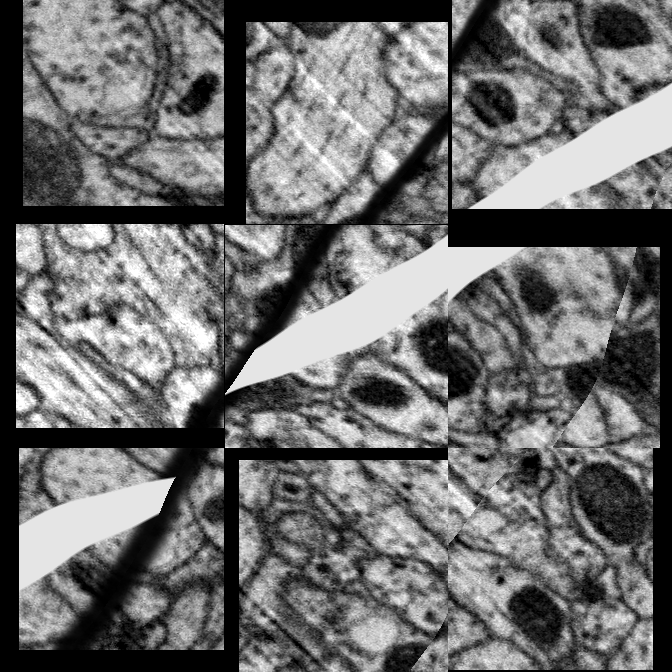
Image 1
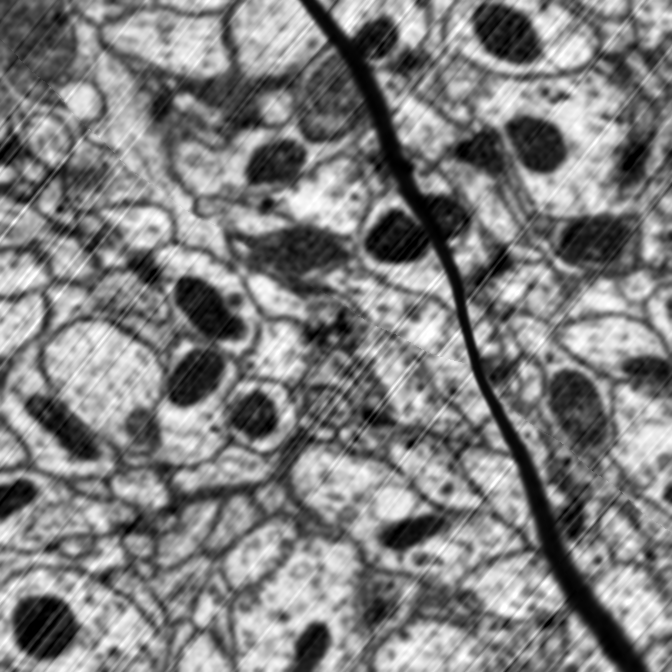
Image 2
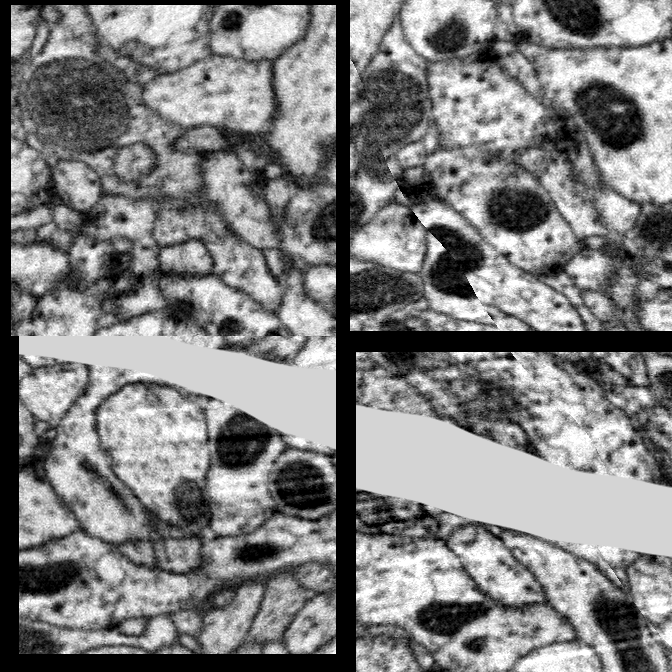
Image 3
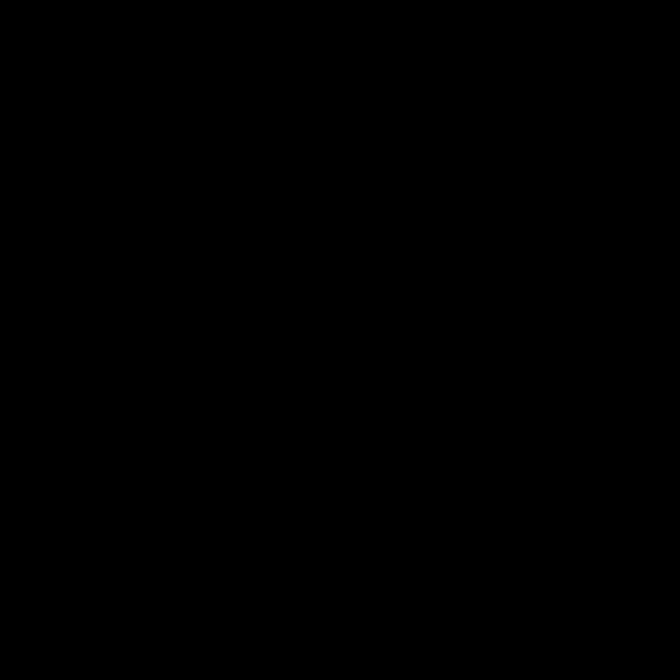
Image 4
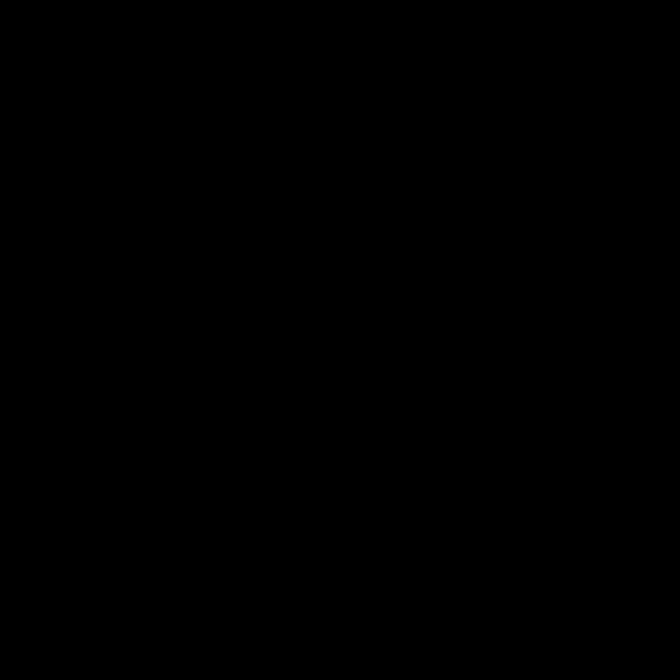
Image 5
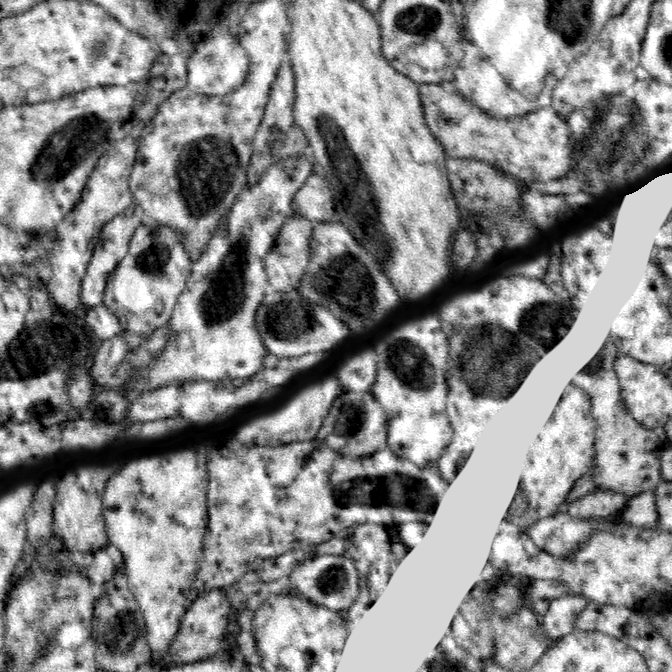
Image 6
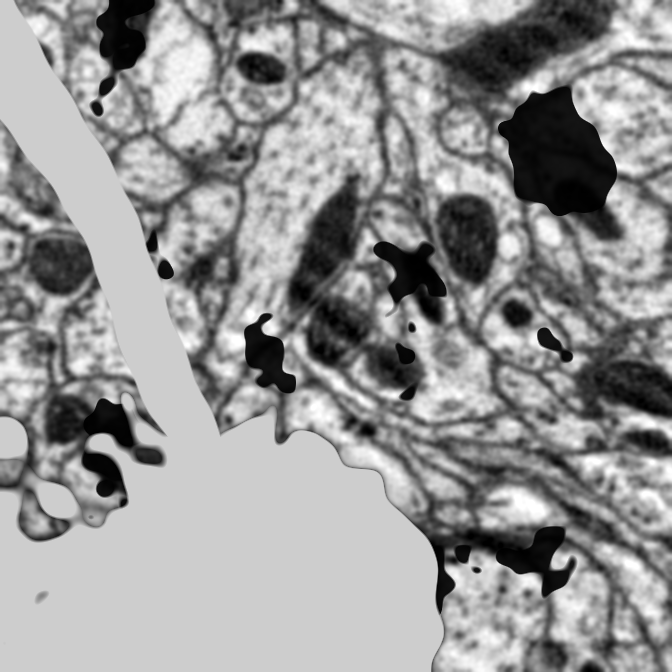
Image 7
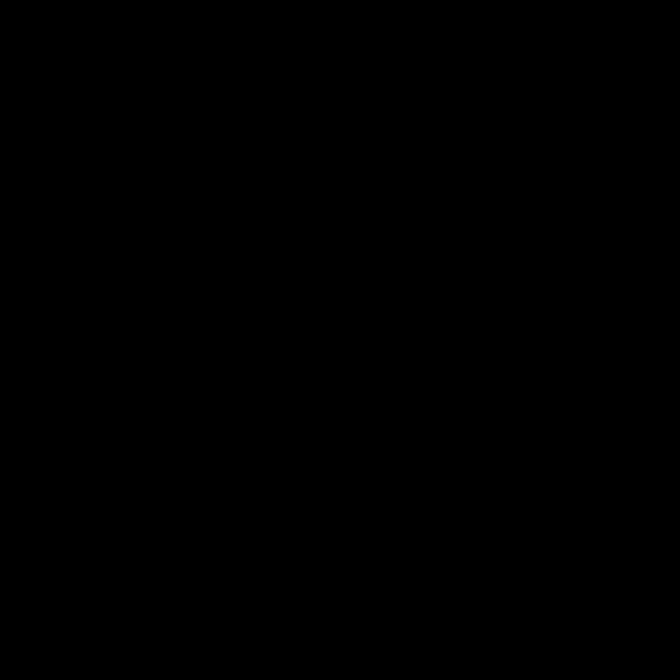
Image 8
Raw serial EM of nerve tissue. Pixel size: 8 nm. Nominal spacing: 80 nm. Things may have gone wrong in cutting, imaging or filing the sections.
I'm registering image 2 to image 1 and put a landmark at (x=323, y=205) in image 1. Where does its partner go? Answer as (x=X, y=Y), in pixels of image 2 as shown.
(x=319, y=42)

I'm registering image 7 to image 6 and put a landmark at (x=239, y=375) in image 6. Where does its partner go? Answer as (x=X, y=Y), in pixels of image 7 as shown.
(x=431, y=418)

